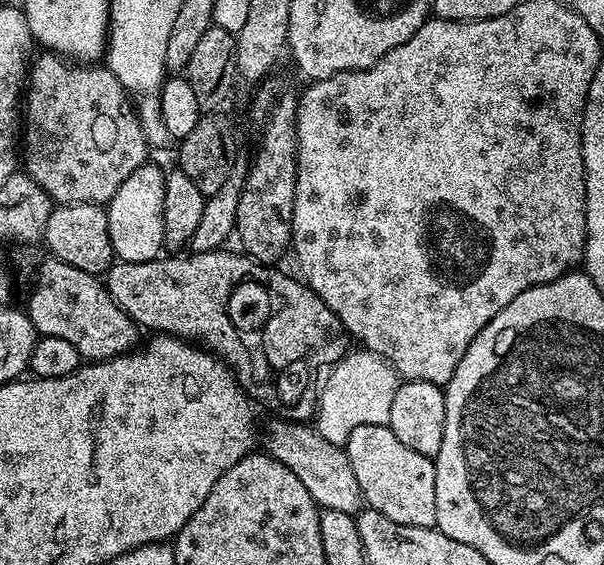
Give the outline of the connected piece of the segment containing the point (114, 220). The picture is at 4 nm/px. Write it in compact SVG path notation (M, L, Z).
M146 163L140 165L115 191L107 203L107 227L111 247L117 261L147 263L158 260L163 253L163 195L165 194L164 168Z

